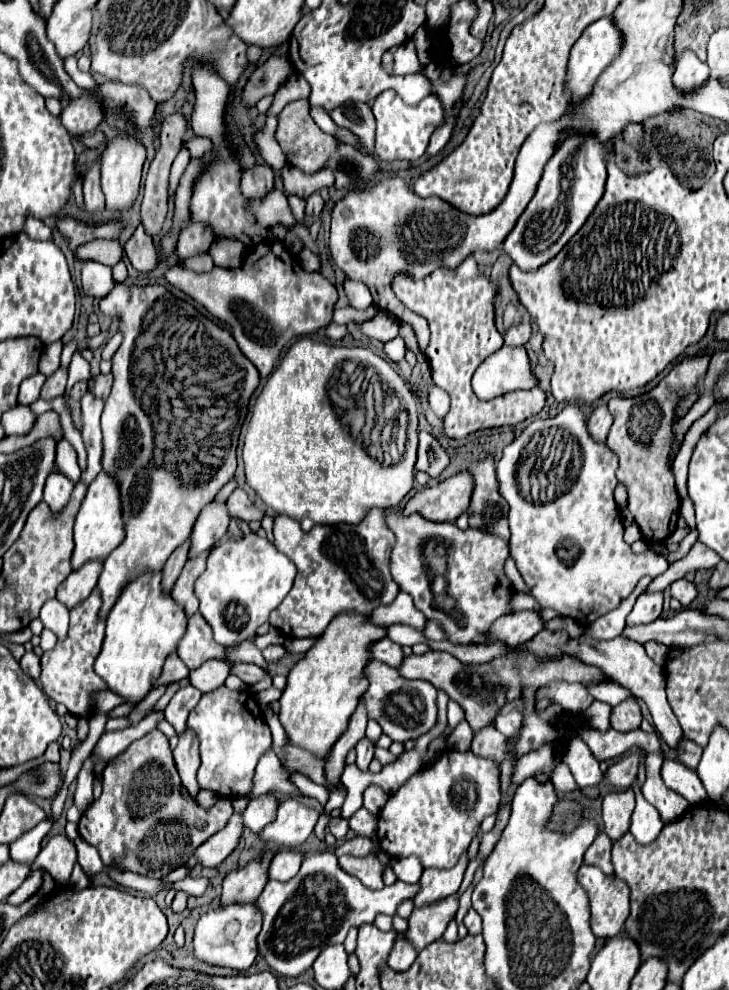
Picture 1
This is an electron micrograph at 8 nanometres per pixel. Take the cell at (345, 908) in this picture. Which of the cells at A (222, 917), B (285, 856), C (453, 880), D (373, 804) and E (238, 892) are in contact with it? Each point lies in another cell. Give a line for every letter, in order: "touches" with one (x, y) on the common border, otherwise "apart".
A: touches (261, 926)
B: touches (291, 877)
C: touches (418, 891)
D: apart
E: touches (261, 891)

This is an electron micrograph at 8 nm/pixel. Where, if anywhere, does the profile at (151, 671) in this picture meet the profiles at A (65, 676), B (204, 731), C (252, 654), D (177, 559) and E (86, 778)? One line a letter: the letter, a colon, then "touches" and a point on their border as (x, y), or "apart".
A: touches (98, 654)
B: apart
C: apart
D: touches (161, 584)
E: apart

